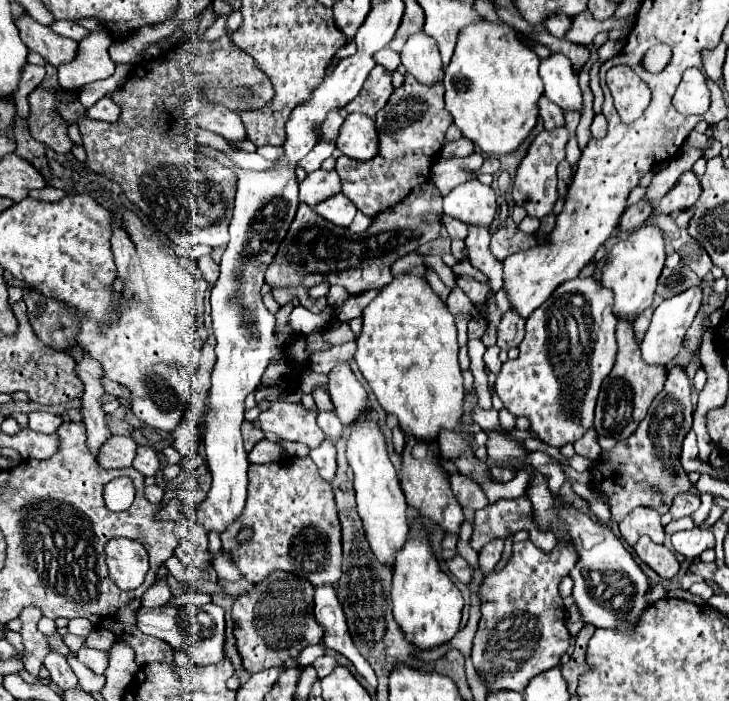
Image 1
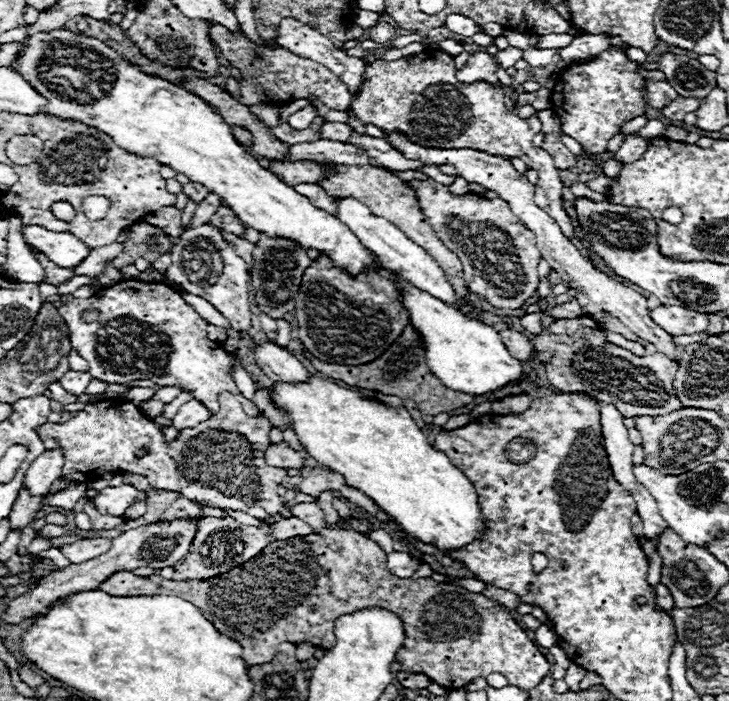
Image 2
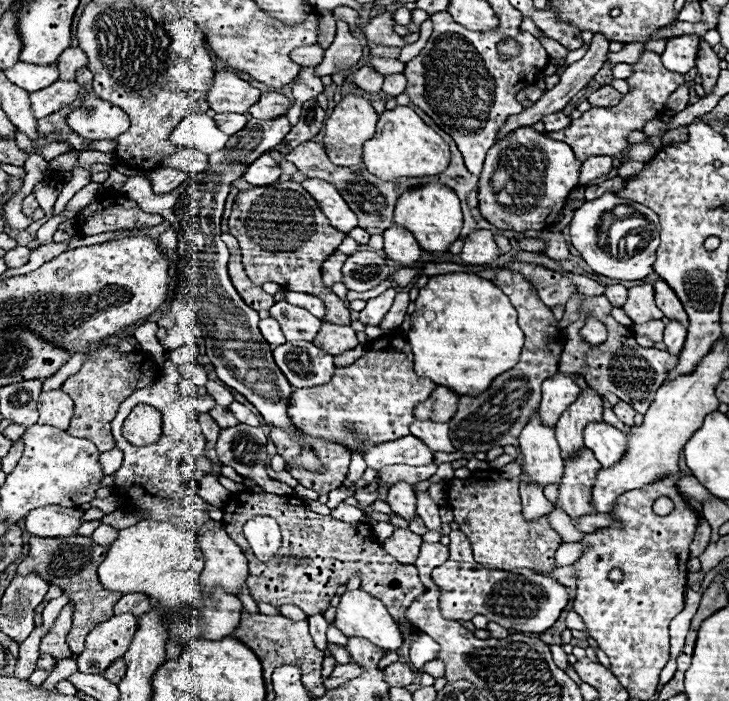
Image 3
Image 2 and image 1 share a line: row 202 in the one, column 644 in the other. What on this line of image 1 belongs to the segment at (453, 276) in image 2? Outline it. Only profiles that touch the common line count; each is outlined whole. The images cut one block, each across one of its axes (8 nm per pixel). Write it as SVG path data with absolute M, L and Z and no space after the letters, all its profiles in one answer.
M620 320L618 328L616 328L616 340L618 340L618 356L616 356L616 364L614 364L612 372L606 376L606 380L602 384L598 404L596 404L594 428L596 428L598 436L610 436L616 440L624 440L644 420L652 400L664 388L666 370L656 368L656 366L648 366L642 362L640 346L634 338L632 324Z

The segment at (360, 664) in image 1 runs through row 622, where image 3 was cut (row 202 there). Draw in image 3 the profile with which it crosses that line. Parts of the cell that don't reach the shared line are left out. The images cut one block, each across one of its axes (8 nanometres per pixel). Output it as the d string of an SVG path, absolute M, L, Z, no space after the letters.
M308 178L302 184L304 184L304 188L308 192L312 192L312 196L316 198L322 212L326 214L326 218L330 220L330 224L334 228L338 228L342 232L350 232L352 228L358 226L356 214L348 208L346 200L336 190L336 186L332 186L326 180L318 180L318 178Z

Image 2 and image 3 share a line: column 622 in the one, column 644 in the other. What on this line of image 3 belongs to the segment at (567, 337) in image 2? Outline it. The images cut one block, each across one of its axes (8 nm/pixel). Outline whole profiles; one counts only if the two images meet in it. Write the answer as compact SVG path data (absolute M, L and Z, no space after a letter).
M574 290L580 300L582 300L582 314L586 316L596 316L600 322L606 324L608 328L608 340L596 348L592 348L590 344L586 344L584 340L580 340L580 326L584 324L584 320L576 320L566 328L566 336L564 336L564 354L560 358L560 372L564 374L572 374L572 372L582 372L584 380L588 382L588 386L592 390L596 390L600 396L604 396L606 392L616 394L622 402L628 402L636 412L644 414L650 406L650 402L654 400L656 390L664 384L666 376L670 370L676 368L678 364L678 356L672 356L664 350L656 350L656 348L642 348L636 344L634 334L630 328L620 326L614 318L612 318L612 304L608 302L606 296L584 296L578 290Z

